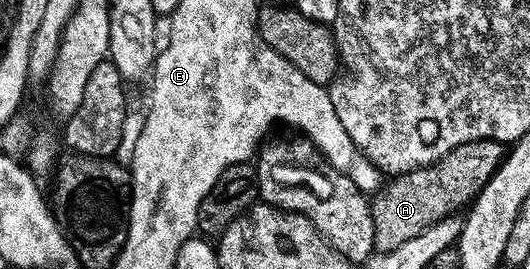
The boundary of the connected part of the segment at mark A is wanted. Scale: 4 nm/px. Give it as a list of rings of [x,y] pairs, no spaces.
[[[478,139],[449,149],[437,162],[388,178],[370,200],[375,251],[386,252],[417,237],[447,215],[456,214],[475,199],[490,181],[505,156],[504,144]]]

